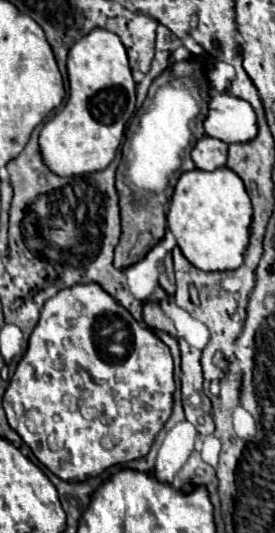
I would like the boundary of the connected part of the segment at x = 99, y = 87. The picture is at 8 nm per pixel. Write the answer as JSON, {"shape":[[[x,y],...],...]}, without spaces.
{"shape":[[[94,28],[88,36],[80,38],[68,54],[68,80],[70,96],[62,112],[48,120],[40,130],[40,150],[42,158],[52,172],[58,176],[78,176],[86,172],[104,170],[116,156],[116,150],[122,144],[126,122],[134,114],[136,104],[136,82],[132,80],[132,70],[128,64],[126,48],[114,32],[104,28]]]}

